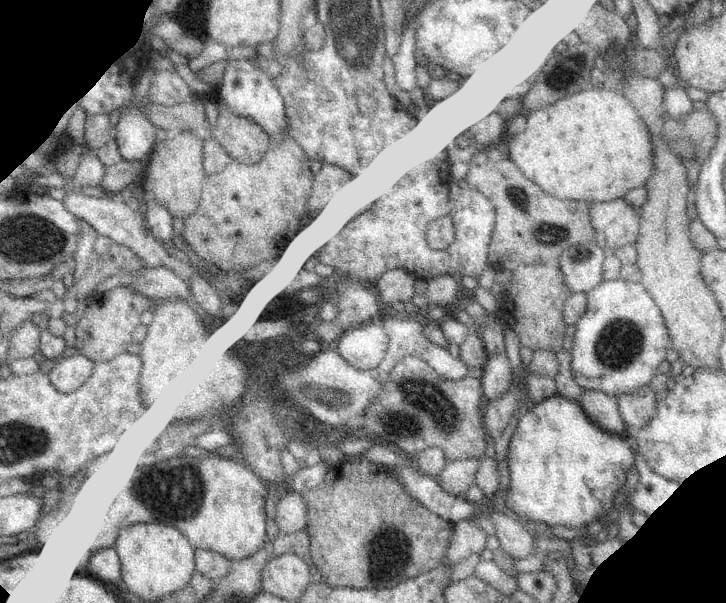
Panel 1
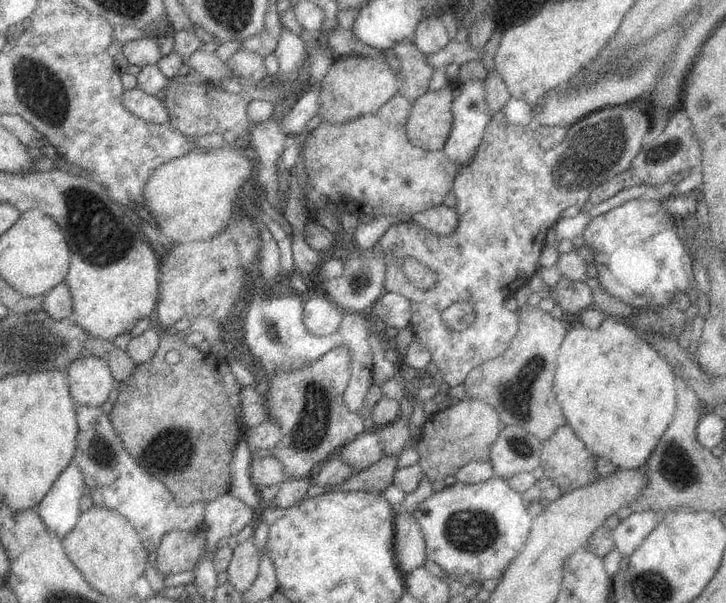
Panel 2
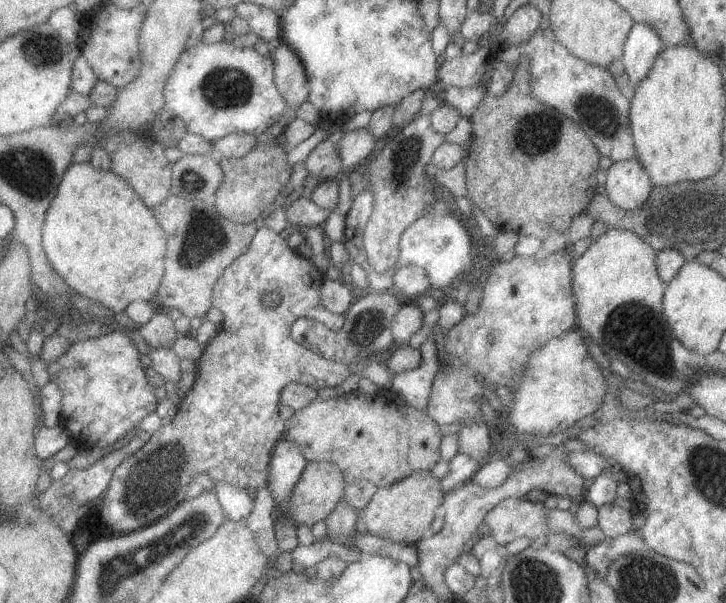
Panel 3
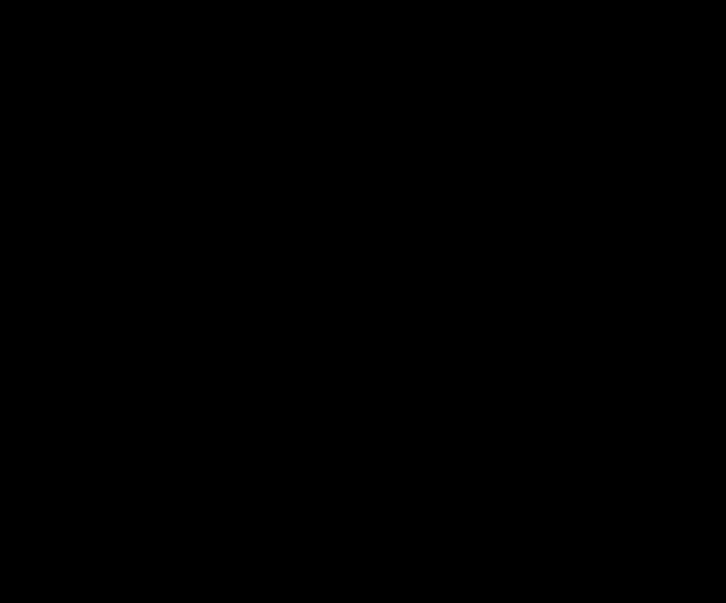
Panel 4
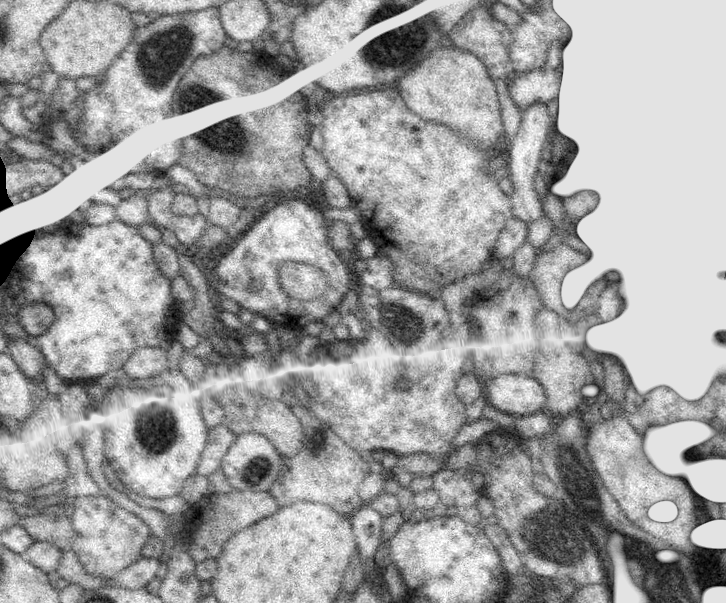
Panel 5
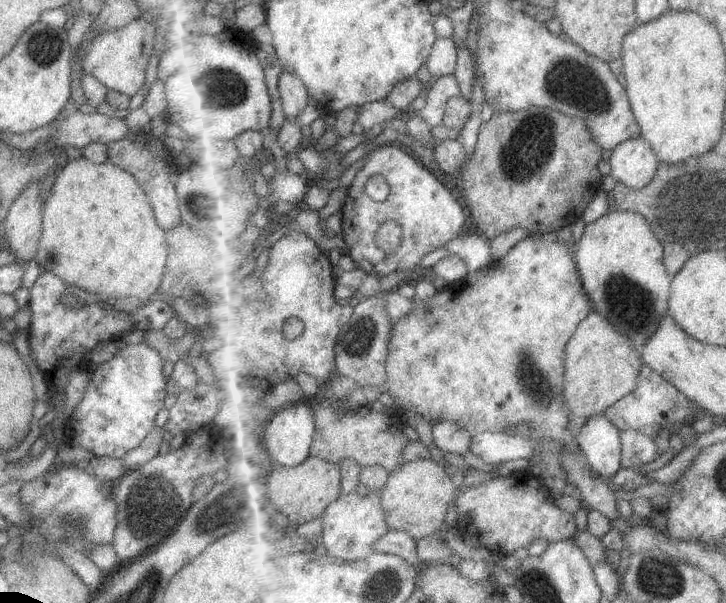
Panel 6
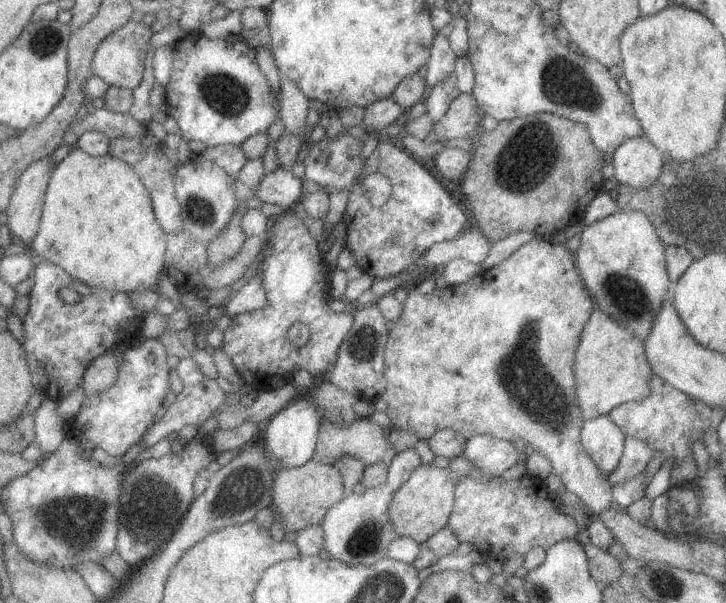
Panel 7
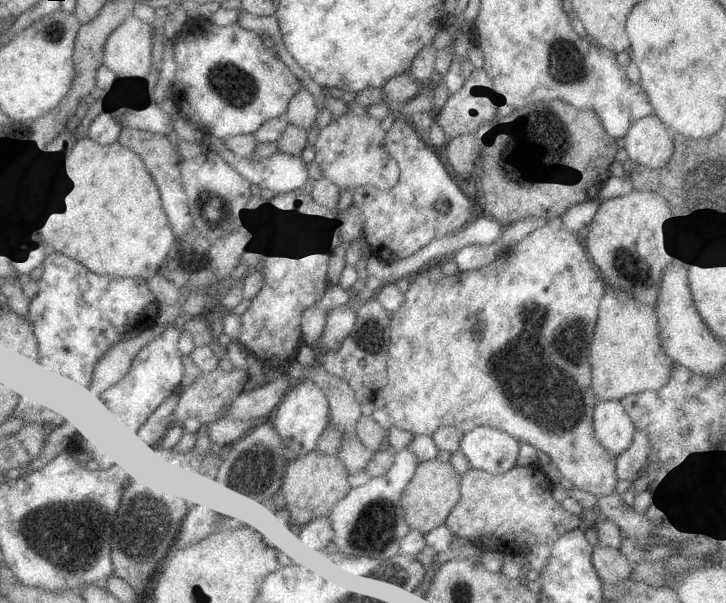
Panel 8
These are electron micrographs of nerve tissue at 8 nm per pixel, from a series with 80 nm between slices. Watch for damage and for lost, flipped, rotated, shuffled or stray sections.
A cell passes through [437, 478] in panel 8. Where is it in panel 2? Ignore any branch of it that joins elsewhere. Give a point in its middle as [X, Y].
[356, 86]

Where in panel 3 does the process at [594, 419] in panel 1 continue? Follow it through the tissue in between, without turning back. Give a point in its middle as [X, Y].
[292, 77]

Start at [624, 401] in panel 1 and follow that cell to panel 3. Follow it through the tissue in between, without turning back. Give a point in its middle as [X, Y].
[265, 23]

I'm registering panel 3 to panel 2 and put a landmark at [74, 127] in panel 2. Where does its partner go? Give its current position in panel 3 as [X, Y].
[671, 440]

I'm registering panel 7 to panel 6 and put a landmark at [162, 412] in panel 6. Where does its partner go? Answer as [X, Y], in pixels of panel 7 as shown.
[161, 407]

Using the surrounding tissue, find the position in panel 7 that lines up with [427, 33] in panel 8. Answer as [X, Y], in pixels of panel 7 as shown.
[415, 50]

